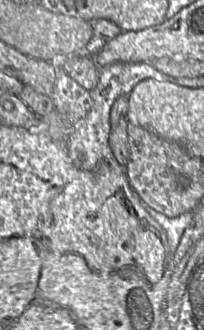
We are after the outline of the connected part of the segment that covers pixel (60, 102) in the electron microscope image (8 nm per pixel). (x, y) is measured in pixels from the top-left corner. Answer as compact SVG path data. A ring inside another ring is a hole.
M63 66L57 67L57 81L53 94L54 112L71 126L83 119L92 107L91 91L72 79Z

